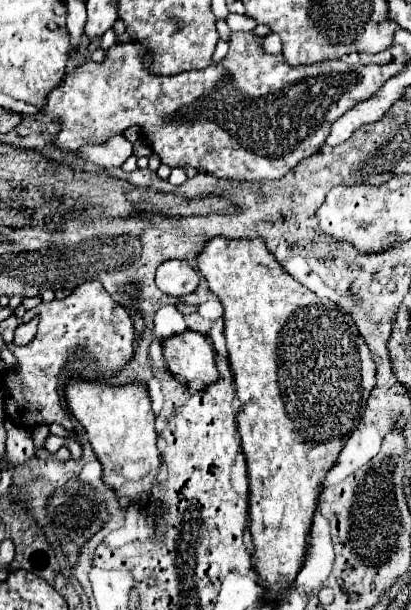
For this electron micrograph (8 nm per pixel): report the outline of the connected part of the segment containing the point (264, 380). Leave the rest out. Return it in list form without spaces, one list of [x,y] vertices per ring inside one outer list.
[[[215,237],[205,245],[197,263],[209,289],[225,307],[225,339],[237,397],[241,401],[237,431],[249,473],[249,513],[255,543],[253,569],[267,581],[263,587],[265,593],[281,593],[293,585],[299,573],[307,527],[311,525],[319,499],[319,485],[361,421],[369,393],[375,387],[375,363],[351,315],[333,301],[317,297],[285,273],[261,237]]]

